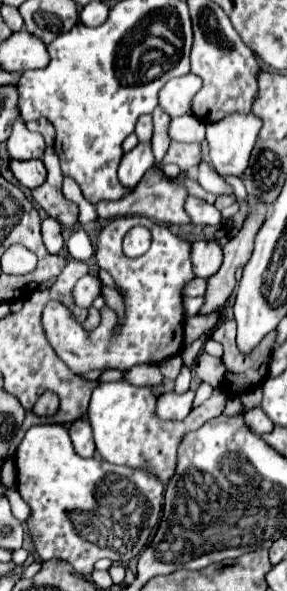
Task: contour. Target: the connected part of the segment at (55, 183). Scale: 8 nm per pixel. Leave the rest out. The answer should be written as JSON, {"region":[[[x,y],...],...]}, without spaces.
{"region":[[[46,149],[44,157],[42,157],[44,165],[46,165],[46,181],[32,189],[32,197],[34,201],[54,219],[58,219],[66,229],[72,229],[78,223],[78,205],[68,201],[62,195],[62,171],[60,171],[60,163],[58,163],[58,155],[54,149]]]}

